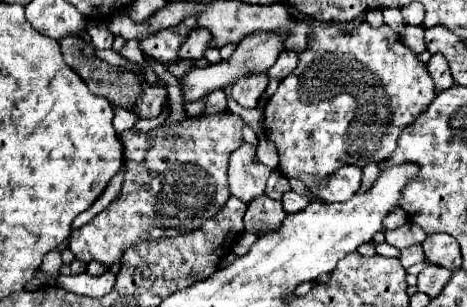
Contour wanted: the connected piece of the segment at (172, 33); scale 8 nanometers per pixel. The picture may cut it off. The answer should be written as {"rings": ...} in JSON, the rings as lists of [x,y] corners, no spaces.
{"rings":[[[187,16],[187,20],[183,20],[183,24],[177,24],[175,28],[165,28],[151,36],[145,36],[143,40],[139,40],[139,48],[143,50],[143,54],[155,58],[163,66],[175,64],[179,62],[177,56],[179,48],[193,28],[195,28],[195,16]]]}

